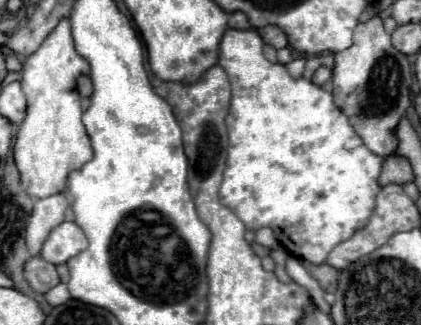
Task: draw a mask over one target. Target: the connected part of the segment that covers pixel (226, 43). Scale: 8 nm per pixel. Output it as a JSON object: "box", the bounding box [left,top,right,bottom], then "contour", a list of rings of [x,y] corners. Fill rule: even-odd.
{"box":[218,30,384,264],"contour":[[[226,30],[222,42],[220,42],[220,60],[218,64],[226,70],[228,78],[230,78],[230,84],[232,84],[232,100],[230,100],[230,110],[228,110],[228,116],[226,116],[226,126],[228,126],[228,140],[230,140],[230,146],[228,146],[228,158],[226,158],[226,170],[224,170],[224,182],[220,186],[220,200],[226,208],[230,208],[244,224],[248,230],[260,230],[260,228],[272,228],[272,230],[280,230],[282,234],[276,234],[278,242],[294,256],[302,258],[302,260],[308,260],[312,264],[324,264],[328,254],[332,252],[334,246],[338,246],[340,242],[348,240],[350,236],[354,236],[358,230],[362,230],[370,216],[372,216],[372,210],[376,206],[376,196],[380,192],[380,184],[378,184],[378,178],[380,178],[380,170],[382,170],[382,162],[384,158],[370,152],[362,138],[354,132],[348,116],[334,104],[334,96],[330,92],[326,92],[322,86],[306,80],[306,78],[292,78],[286,70],[284,64],[274,64],[274,62],[268,62],[262,54],[262,48],[264,48],[264,42],[262,38],[258,36],[258,32],[254,30],[248,30],[248,32],[242,32],[242,30]]]}

